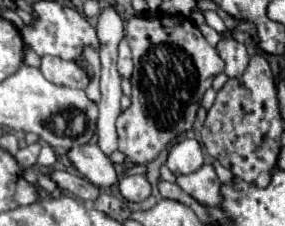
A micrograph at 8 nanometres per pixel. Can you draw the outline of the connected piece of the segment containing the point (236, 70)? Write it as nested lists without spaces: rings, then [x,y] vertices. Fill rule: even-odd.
[[[223,38],[217,44],[217,50],[225,62],[224,73],[229,78],[239,78],[250,60],[246,46],[233,38]]]

